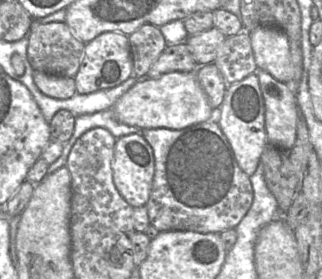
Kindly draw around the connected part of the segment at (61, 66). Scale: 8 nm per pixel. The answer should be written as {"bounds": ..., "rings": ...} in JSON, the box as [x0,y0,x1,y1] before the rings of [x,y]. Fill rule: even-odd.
{"bounds":[27,19,85,78],"rings":[[[33,19],[28,36],[27,58],[35,71],[74,78],[80,66],[85,43],[75,36],[65,22],[43,24]]]}

